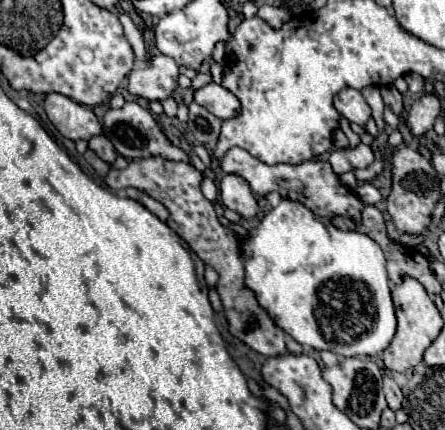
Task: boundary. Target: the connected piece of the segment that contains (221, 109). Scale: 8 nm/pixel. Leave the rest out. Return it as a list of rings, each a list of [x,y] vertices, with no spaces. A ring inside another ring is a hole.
[[[209,83],[201,89],[195,89],[193,91],[193,101],[197,105],[205,107],[209,113],[213,113],[219,119],[231,119],[239,111],[237,97],[231,91],[217,85],[217,83]]]

